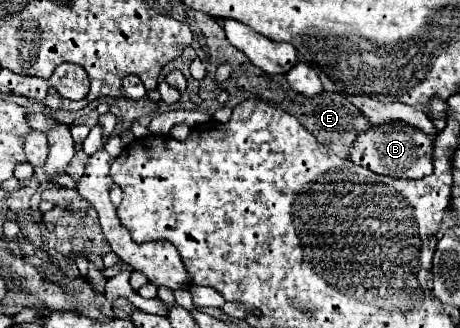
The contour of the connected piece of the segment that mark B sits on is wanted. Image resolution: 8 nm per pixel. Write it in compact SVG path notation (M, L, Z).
M389 123L377 125L369 131L361 133L351 147L351 161L355 165L367 167L373 173L401 177L401 179L423 179L425 175L433 173L433 139L425 139L421 131L415 127L405 127L405 123Z

